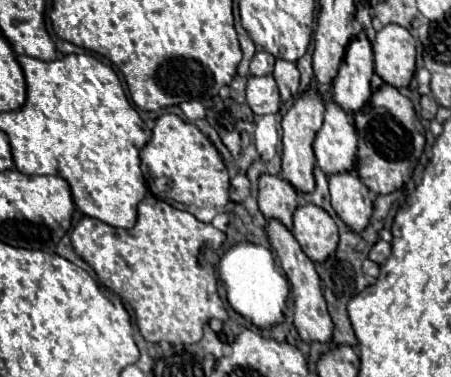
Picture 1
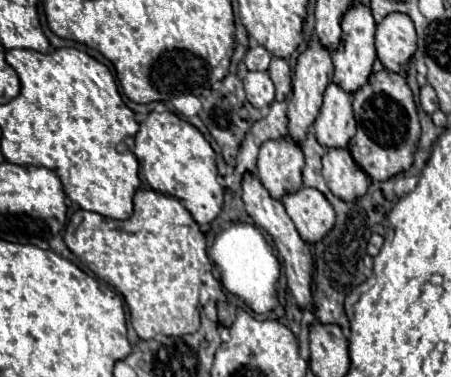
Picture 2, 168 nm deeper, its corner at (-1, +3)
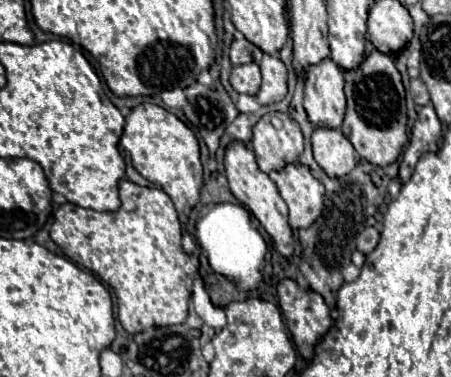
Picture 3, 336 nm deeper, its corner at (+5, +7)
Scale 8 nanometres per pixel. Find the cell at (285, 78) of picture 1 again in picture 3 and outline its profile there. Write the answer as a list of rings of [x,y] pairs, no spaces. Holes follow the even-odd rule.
[[[264,55],[260,61],[262,69],[262,87],[256,99],[262,105],[278,103],[286,97],[286,67],[278,55]]]

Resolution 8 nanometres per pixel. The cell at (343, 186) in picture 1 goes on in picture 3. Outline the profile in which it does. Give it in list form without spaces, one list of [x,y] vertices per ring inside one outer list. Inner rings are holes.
[[[316,127],[312,133],[312,149],[316,163],[332,179],[348,175],[358,165],[356,151],[340,129]]]

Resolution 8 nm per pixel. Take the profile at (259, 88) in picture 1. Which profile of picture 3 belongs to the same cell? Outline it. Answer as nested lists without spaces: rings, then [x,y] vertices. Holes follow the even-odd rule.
[[[248,63],[248,65],[238,65],[232,69],[230,75],[230,83],[238,93],[246,93],[246,95],[256,95],[260,91],[262,85],[262,77],[260,77],[260,67],[256,63]]]

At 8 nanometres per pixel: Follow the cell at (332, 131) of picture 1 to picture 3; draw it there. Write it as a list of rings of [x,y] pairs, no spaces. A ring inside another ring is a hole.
[[[324,59],[322,63],[308,67],[304,109],[308,113],[308,121],[314,125],[330,129],[338,129],[342,125],[346,111],[344,75],[334,61]]]

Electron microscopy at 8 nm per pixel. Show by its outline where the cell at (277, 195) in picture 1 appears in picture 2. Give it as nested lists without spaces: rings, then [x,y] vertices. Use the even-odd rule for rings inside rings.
[[[288,135],[270,139],[260,145],[258,153],[258,179],[274,199],[302,187],[304,153]]]

